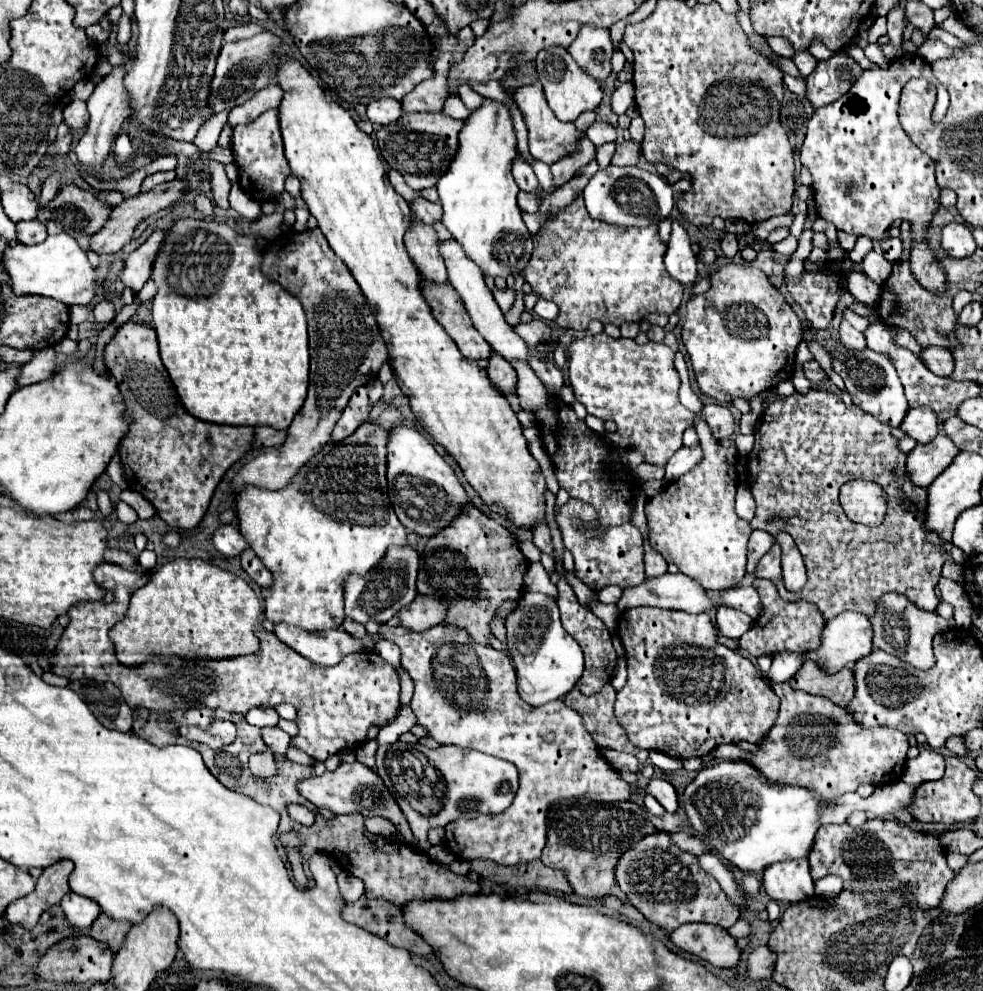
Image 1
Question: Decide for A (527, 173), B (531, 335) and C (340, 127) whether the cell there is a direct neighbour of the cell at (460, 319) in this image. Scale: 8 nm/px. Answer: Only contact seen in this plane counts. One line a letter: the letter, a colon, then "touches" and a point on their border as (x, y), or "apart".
A: apart
B: apart
C: touches (442, 325)

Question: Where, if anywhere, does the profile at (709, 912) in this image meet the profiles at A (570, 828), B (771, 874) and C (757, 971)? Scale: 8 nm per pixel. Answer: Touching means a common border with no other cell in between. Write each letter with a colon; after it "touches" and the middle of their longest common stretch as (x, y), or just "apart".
A: touches (626, 851)
B: apart
C: apart

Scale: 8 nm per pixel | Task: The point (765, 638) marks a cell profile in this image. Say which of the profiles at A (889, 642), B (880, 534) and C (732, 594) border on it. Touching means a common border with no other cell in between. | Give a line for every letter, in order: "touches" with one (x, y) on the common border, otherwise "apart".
A: apart
B: touches (791, 601)
C: touches (759, 599)

